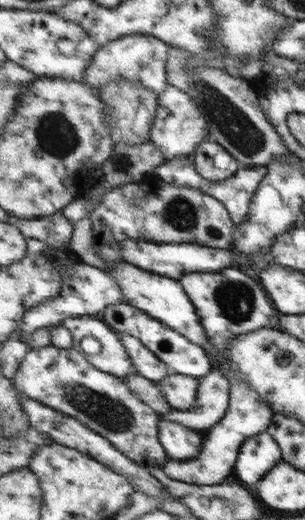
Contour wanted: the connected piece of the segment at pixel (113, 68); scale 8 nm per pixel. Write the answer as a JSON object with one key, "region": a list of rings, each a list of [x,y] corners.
{"region":[[[129,34],[118,40],[100,46],[95,54],[95,60],[90,68],[83,74],[83,82],[91,88],[103,90],[109,82],[114,80],[137,80],[140,84],[147,86],[156,96],[167,89],[167,62],[171,45],[163,39],[156,38],[150,34]]]}

